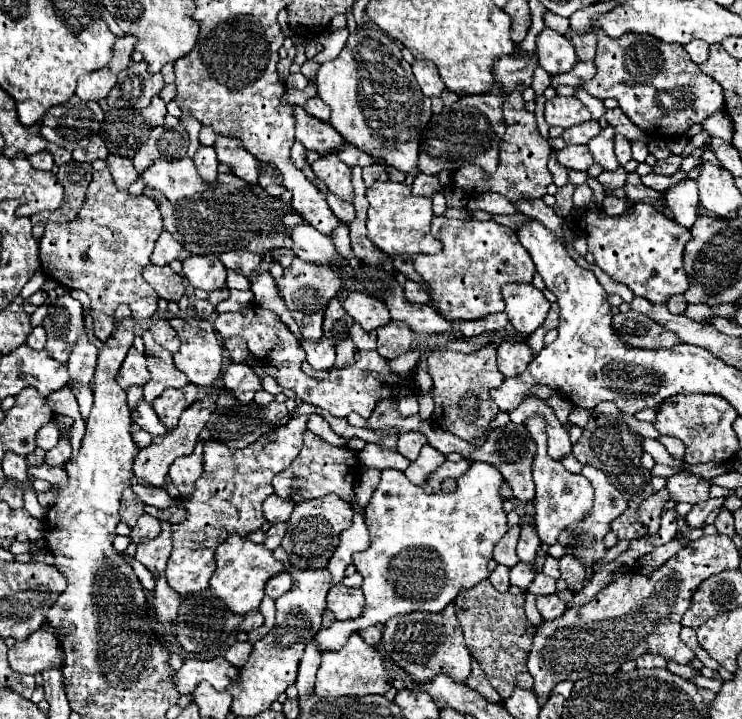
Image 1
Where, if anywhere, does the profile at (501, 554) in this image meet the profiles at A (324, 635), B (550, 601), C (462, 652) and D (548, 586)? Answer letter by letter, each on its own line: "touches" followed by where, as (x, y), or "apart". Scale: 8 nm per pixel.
A: touches (497, 542)
B: apart
C: apart
D: apart

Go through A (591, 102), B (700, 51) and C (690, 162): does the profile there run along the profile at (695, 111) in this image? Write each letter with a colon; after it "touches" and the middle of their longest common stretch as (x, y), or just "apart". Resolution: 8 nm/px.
A: touches (591, 94)
B: touches (689, 57)
C: apart

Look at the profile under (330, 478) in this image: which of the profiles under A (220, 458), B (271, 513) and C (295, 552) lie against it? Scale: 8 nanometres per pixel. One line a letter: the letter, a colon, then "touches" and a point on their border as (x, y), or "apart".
A: touches (291, 461)
B: touches (284, 498)
C: touches (324, 496)

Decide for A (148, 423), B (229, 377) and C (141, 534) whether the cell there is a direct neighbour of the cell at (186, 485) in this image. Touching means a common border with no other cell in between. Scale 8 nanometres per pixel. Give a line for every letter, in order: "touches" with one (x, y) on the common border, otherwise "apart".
A: apart
B: apart
C: apart

